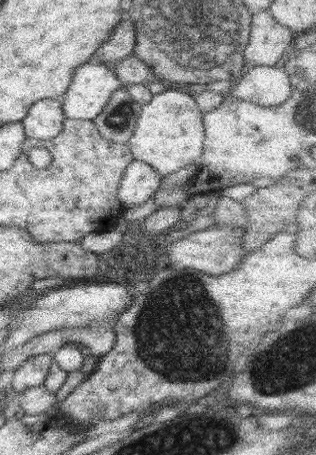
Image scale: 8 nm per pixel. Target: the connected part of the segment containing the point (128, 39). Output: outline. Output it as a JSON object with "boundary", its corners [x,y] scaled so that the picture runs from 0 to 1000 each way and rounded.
{"boundary":[[[392,37],[348,73],[348,86],[323,92],[291,123],[294,134],[310,134],[354,147],[380,130],[418,121],[430,99],[430,70],[421,48]]]}

